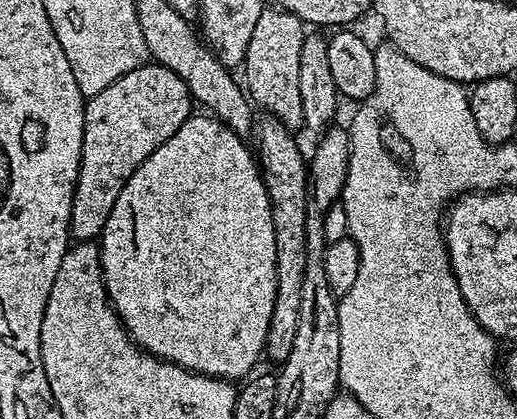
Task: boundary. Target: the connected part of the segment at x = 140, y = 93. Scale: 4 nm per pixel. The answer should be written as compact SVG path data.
M145 63L122 75L106 91L87 98L84 106L84 134L80 174L70 207L71 236L77 242L95 242L114 211L114 203L126 179L149 155L194 113L194 100L186 83L165 65Z

